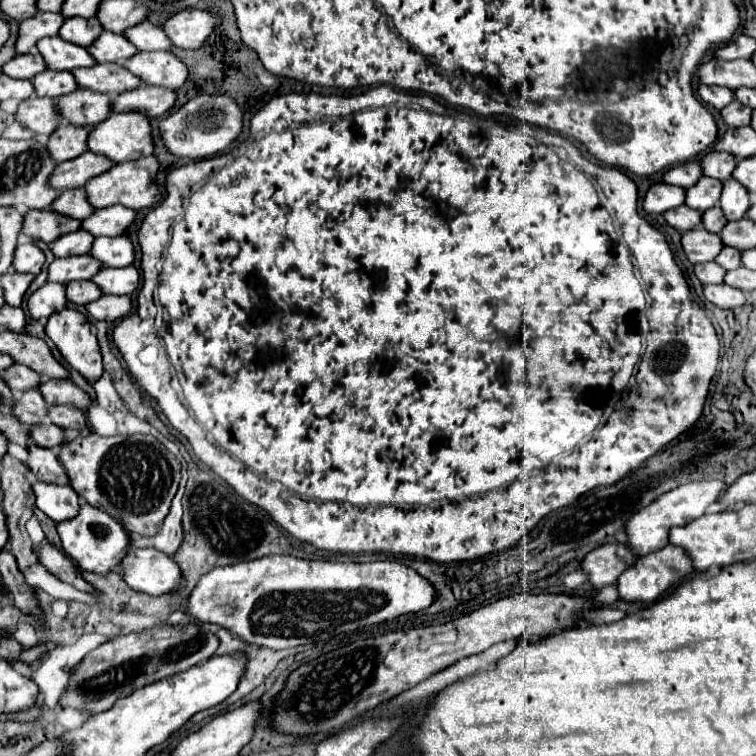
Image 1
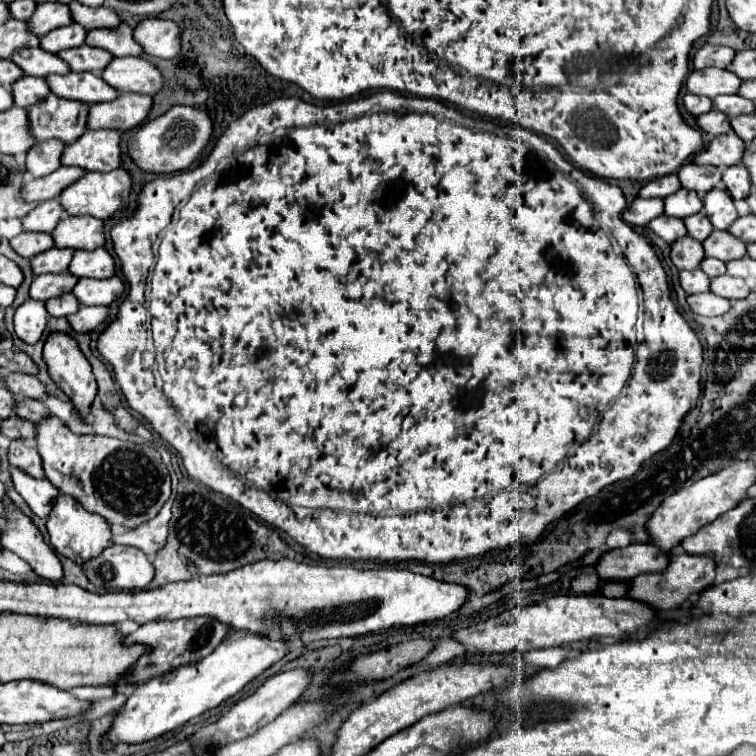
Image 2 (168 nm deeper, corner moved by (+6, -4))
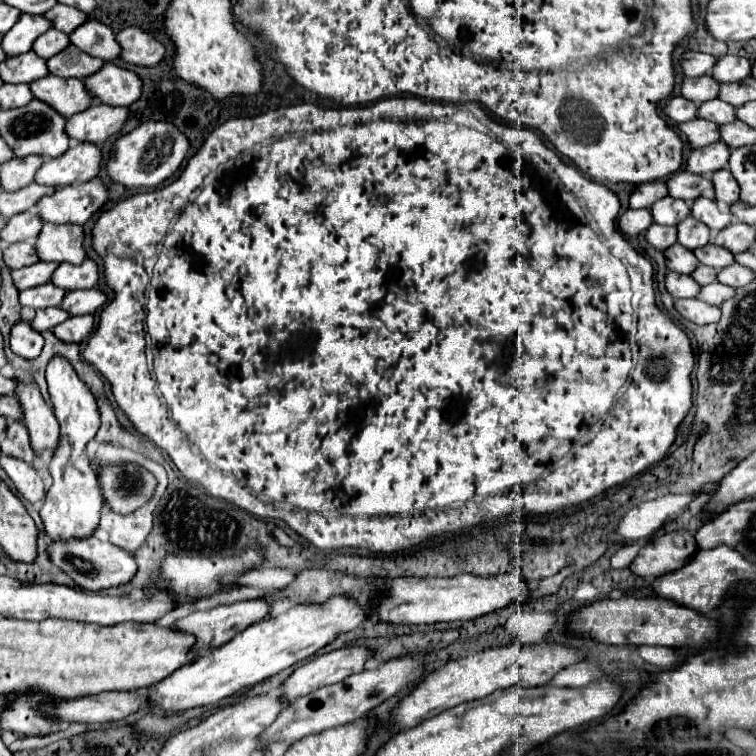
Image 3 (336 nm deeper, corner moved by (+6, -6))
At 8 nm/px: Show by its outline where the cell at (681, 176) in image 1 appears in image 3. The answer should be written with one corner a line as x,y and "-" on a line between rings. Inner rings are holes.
649,182
649,184
641,184
629,198
629,208
651,208
653,202
661,200
667,194
667,186
665,182

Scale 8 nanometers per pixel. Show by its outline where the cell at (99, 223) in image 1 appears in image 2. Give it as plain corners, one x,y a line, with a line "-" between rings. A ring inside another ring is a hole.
65,216
53,230
55,246
93,250
105,244
105,222
93,216

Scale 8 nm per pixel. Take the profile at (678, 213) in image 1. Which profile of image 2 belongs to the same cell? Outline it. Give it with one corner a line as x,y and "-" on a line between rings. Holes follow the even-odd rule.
665,214
653,218
653,220
649,222
649,228
651,228
657,236
661,236
665,242
669,242
669,244
687,234
683,220
679,220
679,218
669,218
669,216
665,216

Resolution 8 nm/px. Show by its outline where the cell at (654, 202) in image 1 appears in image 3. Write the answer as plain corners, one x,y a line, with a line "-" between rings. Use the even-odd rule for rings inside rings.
641,208
641,210
627,210
619,216
619,230
627,236
637,236
641,232
645,232
649,226
653,224
653,218
651,218
651,212

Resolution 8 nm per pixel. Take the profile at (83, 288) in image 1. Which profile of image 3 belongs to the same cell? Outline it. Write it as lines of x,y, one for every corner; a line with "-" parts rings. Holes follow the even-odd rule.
43,308
43,310
37,310
35,318
31,320
31,326
37,332
45,332
45,330
51,330
57,324
65,322
67,318
69,318
69,314
65,310
61,310
61,308

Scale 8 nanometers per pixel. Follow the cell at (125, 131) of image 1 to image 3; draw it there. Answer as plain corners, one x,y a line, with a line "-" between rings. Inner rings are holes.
79,142
59,156
57,160
47,160
37,170
35,182
61,188
73,182
87,182
99,174
101,168
101,148
95,144

